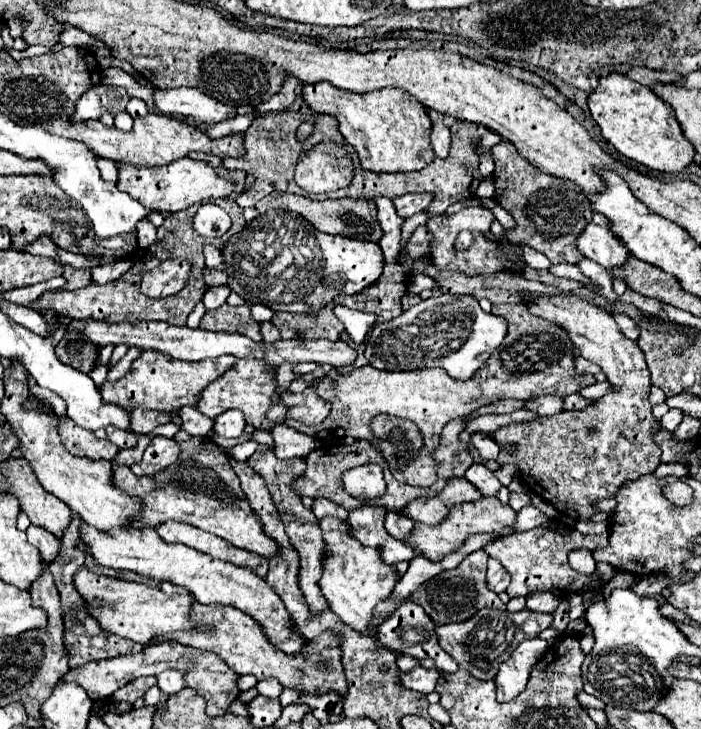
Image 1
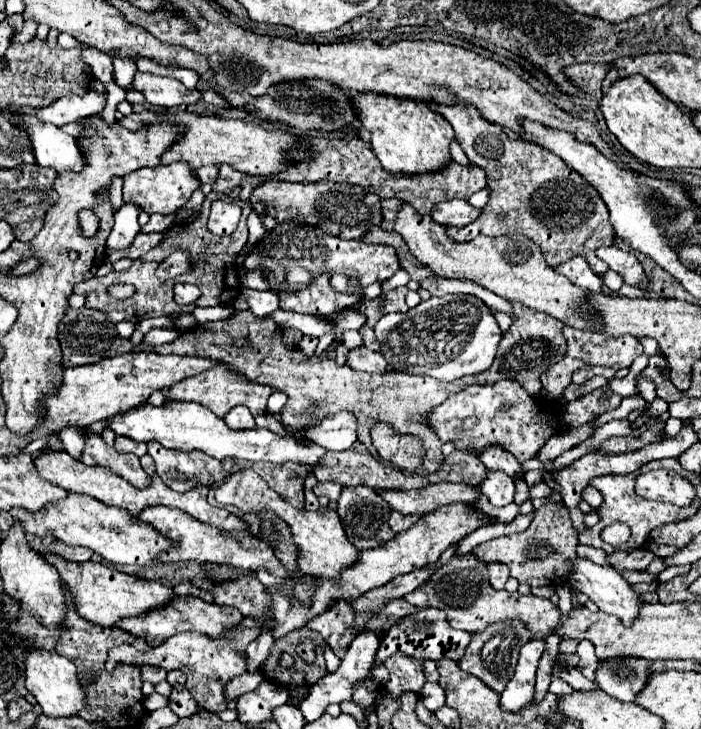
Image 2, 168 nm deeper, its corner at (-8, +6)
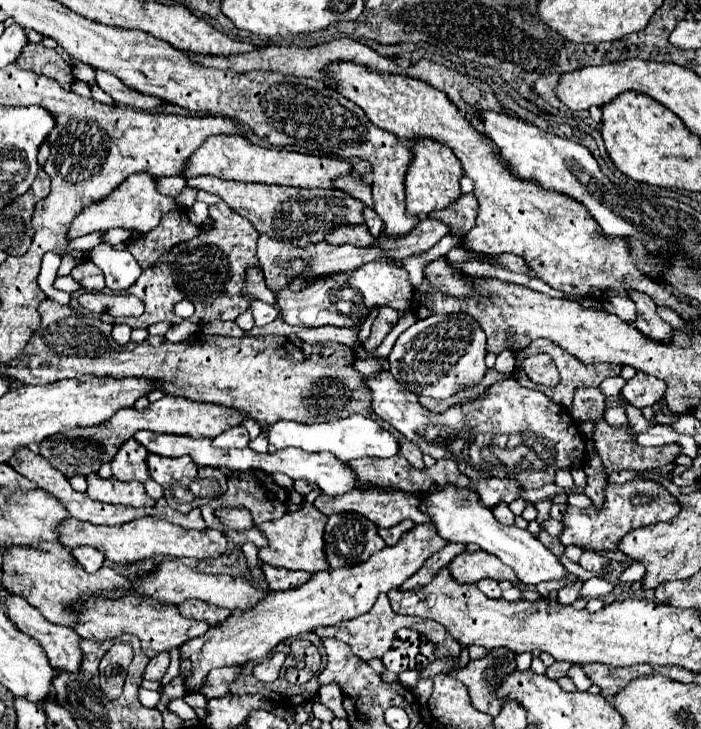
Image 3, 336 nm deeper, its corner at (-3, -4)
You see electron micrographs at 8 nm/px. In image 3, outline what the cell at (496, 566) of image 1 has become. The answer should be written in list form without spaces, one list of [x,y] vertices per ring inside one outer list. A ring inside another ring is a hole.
[[[481,579],[477,583],[477,587],[487,595],[487,597],[495,597],[499,599],[501,597],[501,589],[499,589],[499,583],[495,579]]]

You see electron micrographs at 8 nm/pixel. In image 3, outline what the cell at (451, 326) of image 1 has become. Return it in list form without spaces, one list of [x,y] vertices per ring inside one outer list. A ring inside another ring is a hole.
[[[431,315],[427,319],[419,319],[397,337],[389,355],[389,371],[415,395],[447,399],[463,387],[477,385],[485,377],[485,355],[487,347],[483,329],[471,315]]]

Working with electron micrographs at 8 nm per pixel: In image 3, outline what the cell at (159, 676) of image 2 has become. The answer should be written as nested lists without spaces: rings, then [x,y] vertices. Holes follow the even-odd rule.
[[[159,653],[157,657],[153,657],[147,663],[143,679],[147,679],[147,681],[161,681],[165,671],[167,671],[167,667],[169,667],[169,653]]]

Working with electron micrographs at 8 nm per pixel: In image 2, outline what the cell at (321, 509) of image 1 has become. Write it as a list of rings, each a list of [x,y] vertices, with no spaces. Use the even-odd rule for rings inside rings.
[[[316,483],[316,487],[314,487],[314,493],[318,497],[326,497],[330,501],[336,501],[340,497],[340,491],[342,491],[342,487],[336,483]]]

